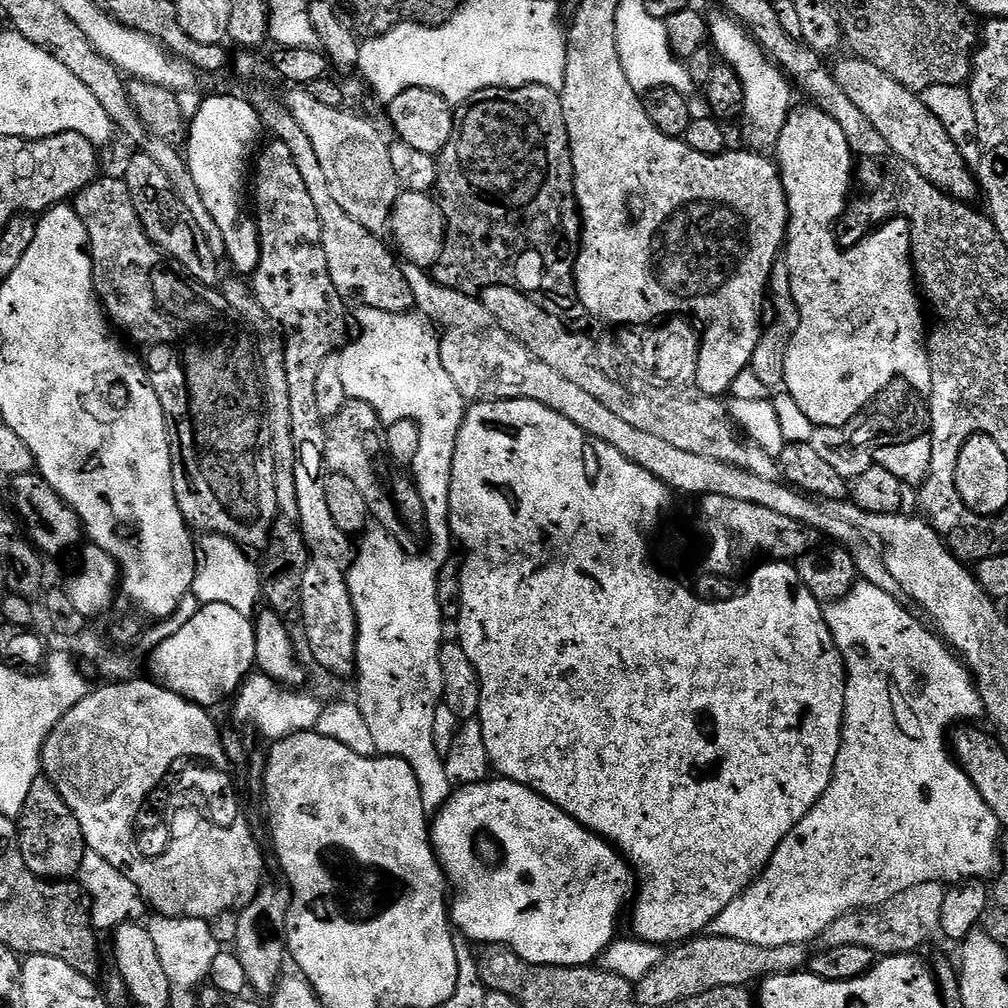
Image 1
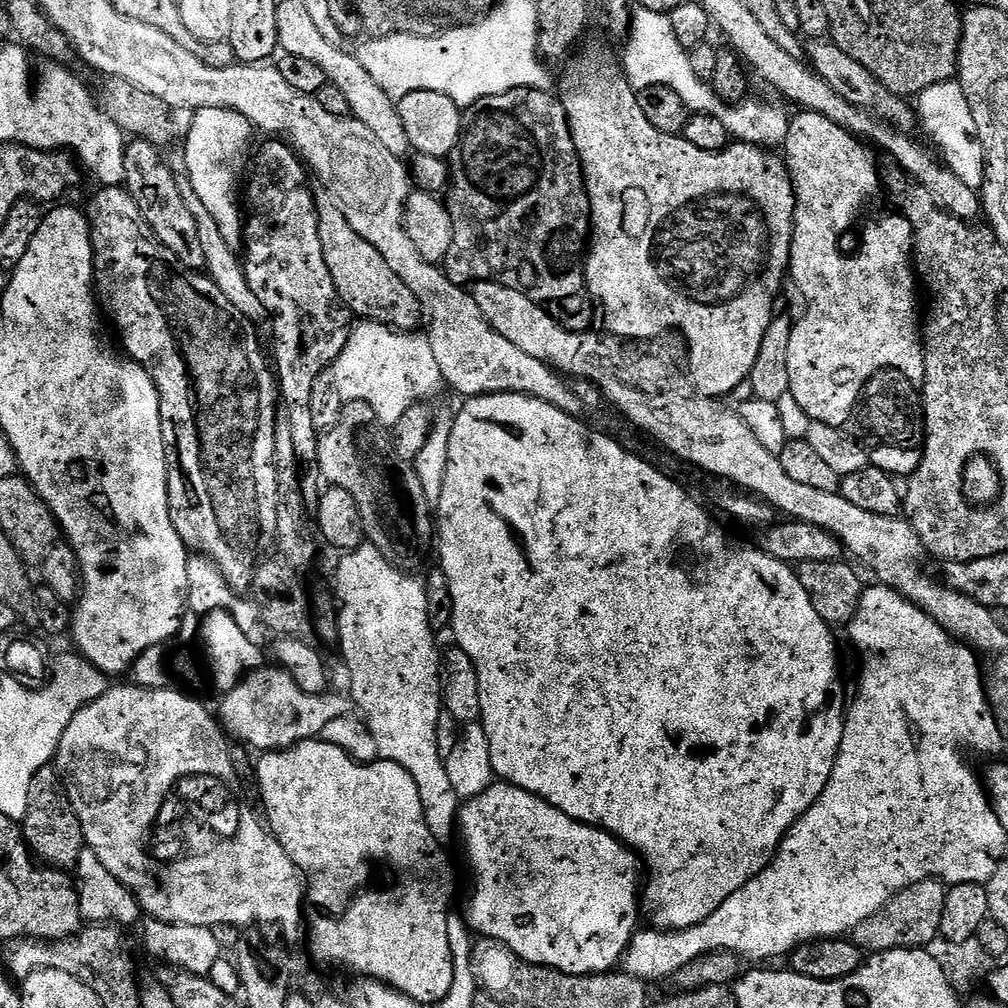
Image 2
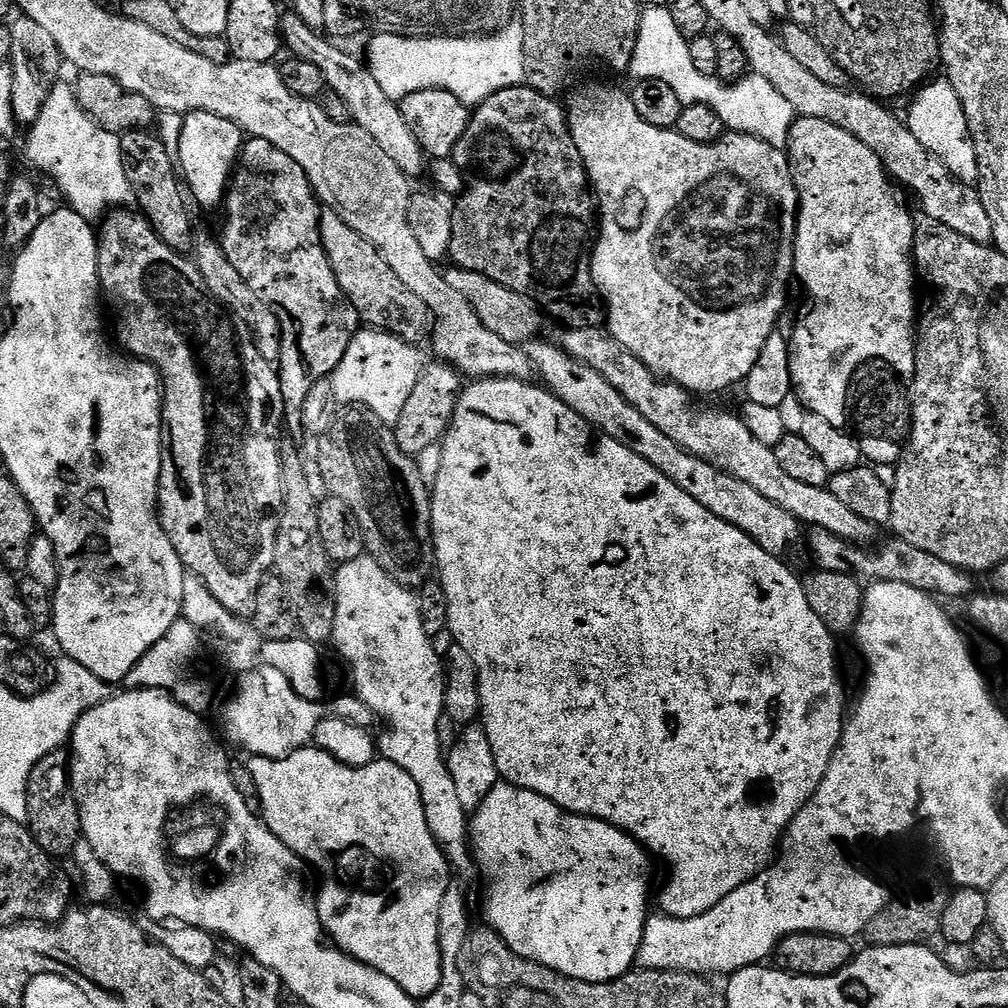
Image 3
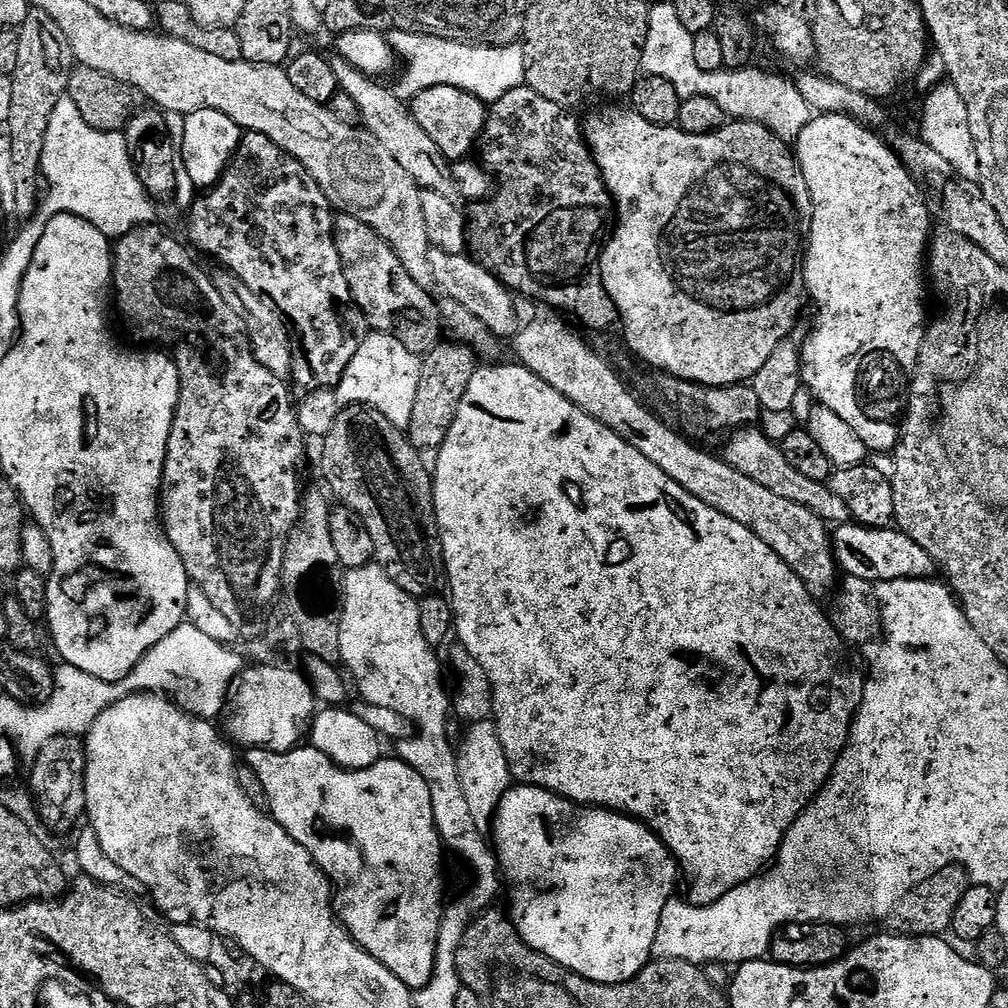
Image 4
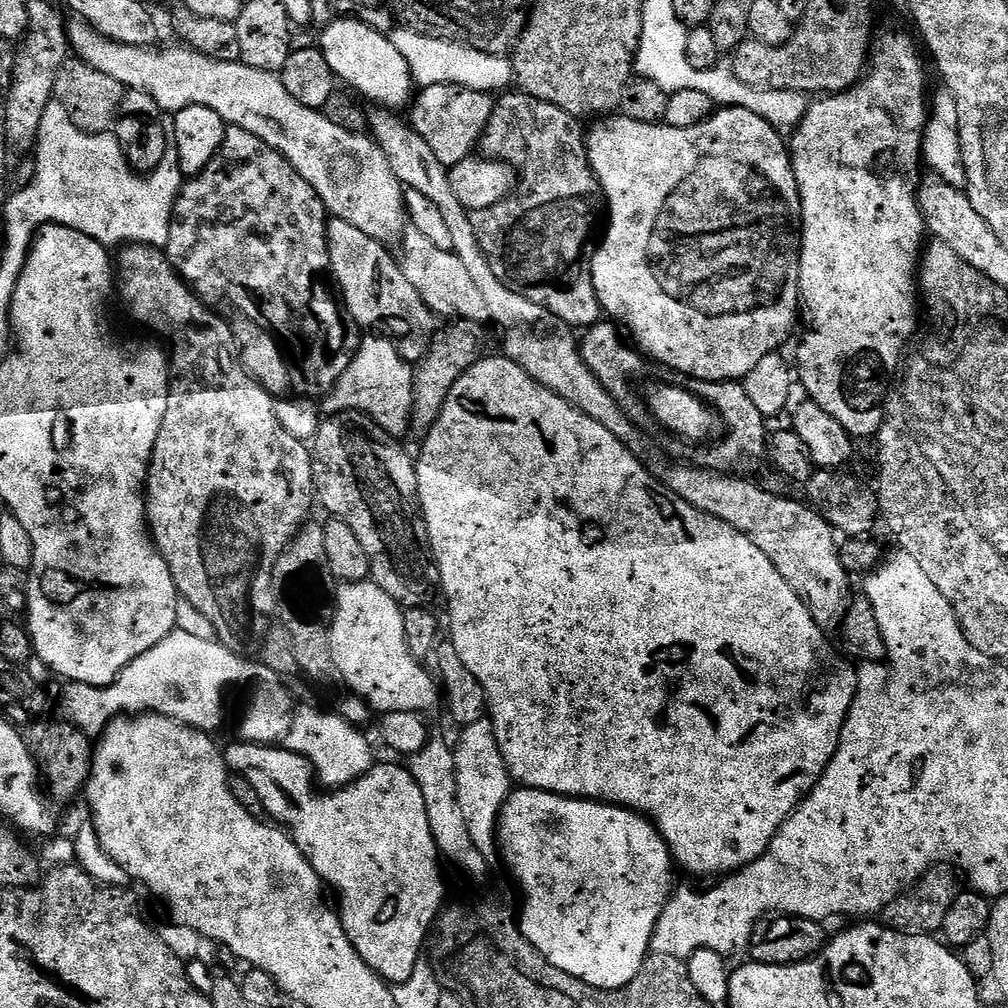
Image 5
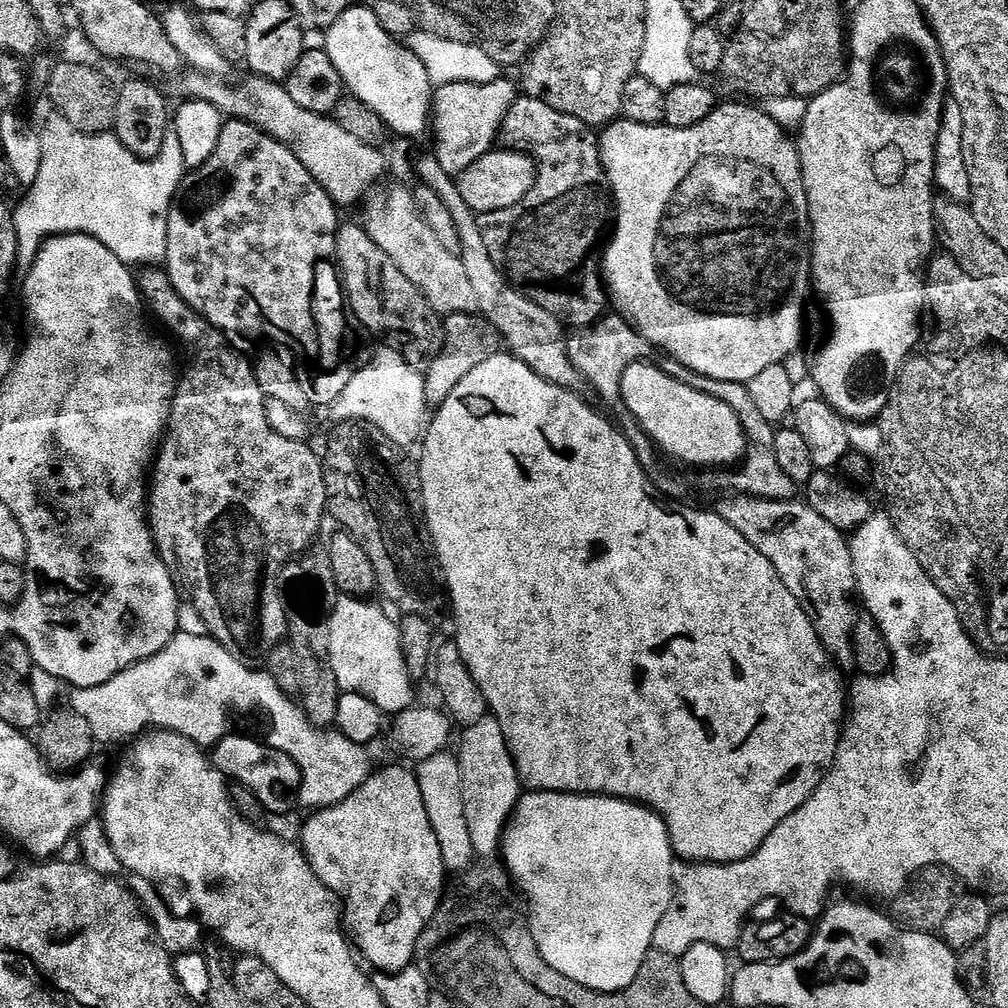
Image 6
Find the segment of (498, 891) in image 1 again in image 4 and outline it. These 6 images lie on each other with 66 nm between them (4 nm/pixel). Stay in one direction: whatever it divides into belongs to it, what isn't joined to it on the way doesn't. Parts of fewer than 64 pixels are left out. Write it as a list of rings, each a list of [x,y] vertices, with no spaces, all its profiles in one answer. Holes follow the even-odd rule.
[[[512,786],[509,787],[504,796],[501,797],[500,802],[496,805],[494,819],[492,824],[492,840],[496,843],[496,856],[500,859],[500,868],[504,871],[503,879],[506,881],[506,888],[514,890],[516,892],[516,924],[520,924],[520,932],[524,932],[524,936],[528,936],[528,940],[532,940],[537,956],[543,958],[545,961],[551,962],[556,965],[557,968],[573,975],[580,976],[584,980],[589,980],[595,984],[621,984],[626,982],[630,978],[634,978],[639,974],[647,963],[648,957],[651,955],[652,942],[655,936],[655,929],[660,921],[660,915],[664,913],[664,906],[666,903],[666,897],[664,897],[664,891],[672,892],[676,888],[676,876],[678,880],[678,865],[675,860],[672,859],[669,851],[646,829],[643,825],[640,825],[637,821],[631,817],[626,817],[622,814],[609,812],[602,808],[594,808],[591,806],[577,806],[569,800],[563,800],[560,796],[553,795],[552,792],[545,791],[544,788],[533,788],[531,786]]]

